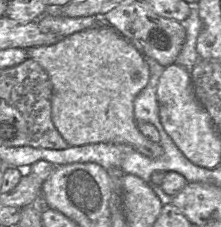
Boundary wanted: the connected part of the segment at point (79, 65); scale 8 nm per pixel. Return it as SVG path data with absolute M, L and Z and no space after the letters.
M101 22L92 28L73 33L55 44L32 47L28 51L28 57L35 60L50 78L52 121L69 146L126 144L152 159L163 155L163 148L140 132L134 118L134 100L148 84L149 66L144 55L115 28Z

